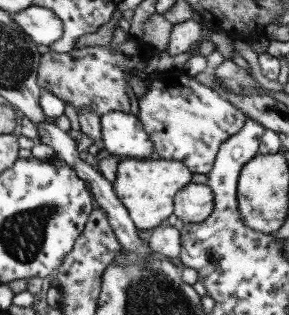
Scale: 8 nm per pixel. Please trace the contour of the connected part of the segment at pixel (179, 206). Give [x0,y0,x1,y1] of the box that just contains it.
[172,182,213,225]

